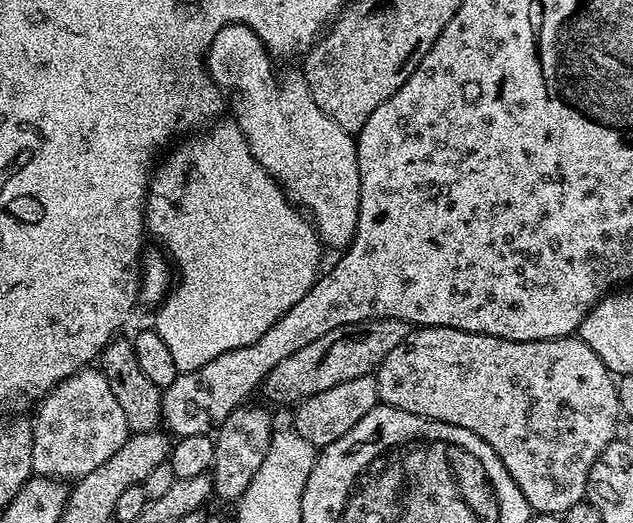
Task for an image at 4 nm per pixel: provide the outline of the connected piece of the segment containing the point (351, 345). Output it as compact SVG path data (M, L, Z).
M398 318L368 320L364 324L346 324L338 330L330 330L330 334L322 334L322 338L318 338L318 342L310 342L308 346L302 346L302 350L290 354L290 358L282 358L282 362L278 362L278 366L274 366L274 370L270 370L270 374L266 374L262 393L264 392L265 398L269 400L269 402L267 401L269 405L292 404L291 406L299 406L303 400L308 400L316 394L322 394L322 390L330 390L330 386L338 386L338 382L350 382L350 378L373 375L386 358L386 354L390 354L390 350L394 350L394 346L402 343L408 337L409 331L409 324Z

